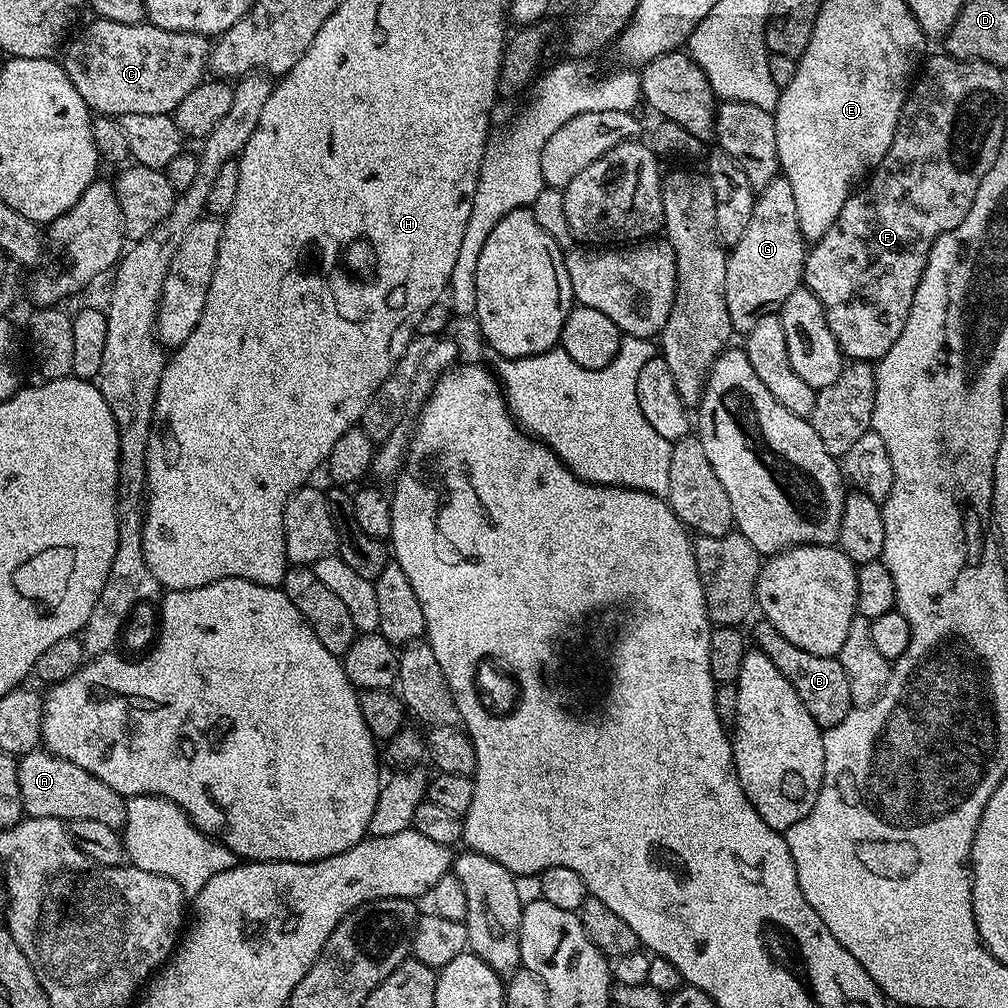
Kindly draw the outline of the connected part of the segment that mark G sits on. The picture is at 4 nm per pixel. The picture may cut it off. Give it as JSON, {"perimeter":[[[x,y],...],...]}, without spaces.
{"perimeter":[[[778,174],[767,186],[756,192],[754,214],[750,214],[750,223],[746,225],[746,231],[742,234],[742,238],[738,238],[738,242],[731,245],[730,251],[728,252],[728,261],[726,262],[726,310],[730,310],[730,322],[732,323],[733,333],[747,334],[754,326],[754,322],[758,322],[758,318],[762,318],[771,312],[779,313],[780,307],[786,302],[786,298],[790,298],[790,294],[794,294],[794,290],[801,287],[804,279],[805,255],[806,241],[802,230],[798,226],[798,210],[794,210],[794,190],[790,190],[790,182],[788,179],[782,174]]]}

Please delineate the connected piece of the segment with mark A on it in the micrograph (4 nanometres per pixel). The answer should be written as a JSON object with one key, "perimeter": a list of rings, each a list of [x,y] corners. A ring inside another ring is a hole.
{"perimeter":[[[37,750],[19,757],[16,773],[20,801],[24,803],[24,811],[28,816],[49,816],[65,822],[89,816],[117,830],[123,829],[126,818],[125,797],[110,790],[110,786],[94,778],[94,774],[82,770],[82,766],[74,766],[74,762],[66,762],[47,750]]]}

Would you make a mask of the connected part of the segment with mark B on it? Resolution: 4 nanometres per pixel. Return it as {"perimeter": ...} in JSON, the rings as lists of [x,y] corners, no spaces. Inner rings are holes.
{"perimeter":[[[760,618],[757,621],[752,628],[752,636],[756,639],[755,647],[758,651],[766,654],[766,658],[770,658],[770,662],[774,662],[778,670],[782,670],[782,678],[786,678],[786,682],[794,686],[794,694],[802,698],[802,706],[810,710],[810,718],[814,718],[820,729],[827,730],[838,726],[838,722],[842,722],[842,718],[846,718],[846,714],[854,707],[850,680],[846,678],[839,659],[834,656],[810,654],[810,650],[802,650],[794,646],[794,642],[786,642],[786,638],[782,638],[782,634],[774,630],[769,620]]]}

